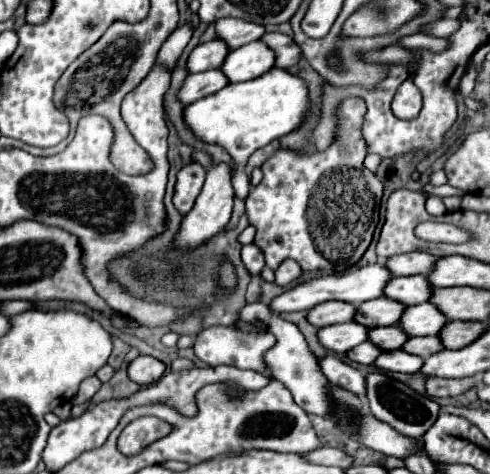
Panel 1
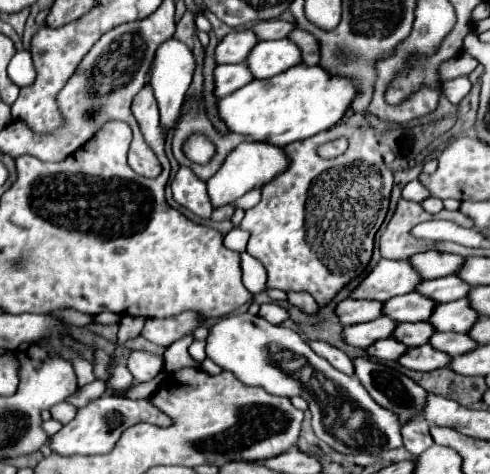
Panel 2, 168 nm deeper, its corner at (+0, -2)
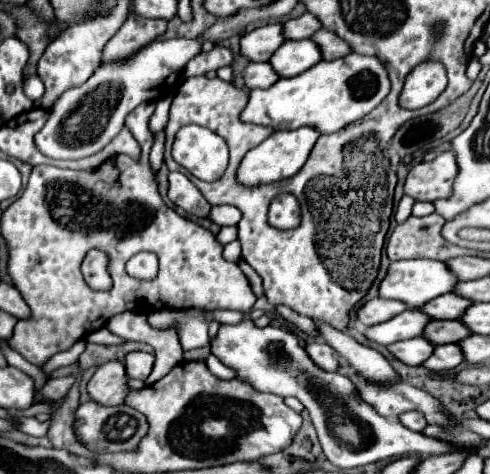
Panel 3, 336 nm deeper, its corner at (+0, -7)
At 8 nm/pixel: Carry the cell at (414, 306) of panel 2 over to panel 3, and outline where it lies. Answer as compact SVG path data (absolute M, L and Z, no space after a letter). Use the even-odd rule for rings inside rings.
M450 292L434 300L428 300L418 310L422 310L430 320L456 320L470 304L472 304L470 300L462 300L462 296L454 296Z

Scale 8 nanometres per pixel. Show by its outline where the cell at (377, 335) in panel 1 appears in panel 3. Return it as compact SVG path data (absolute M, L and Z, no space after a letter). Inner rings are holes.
M432 320L430 324L426 324L422 338L426 338L430 344L438 346L438 344L458 342L456 338L462 340L468 334L470 334L470 330L458 320Z

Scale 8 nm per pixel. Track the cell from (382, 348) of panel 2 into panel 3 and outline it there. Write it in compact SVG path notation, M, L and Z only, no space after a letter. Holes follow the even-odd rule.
M420 336L402 340L402 342L394 342L388 346L388 352L408 366L420 366L422 360L426 360L426 356L430 356L432 350L434 346L428 340L422 340Z

